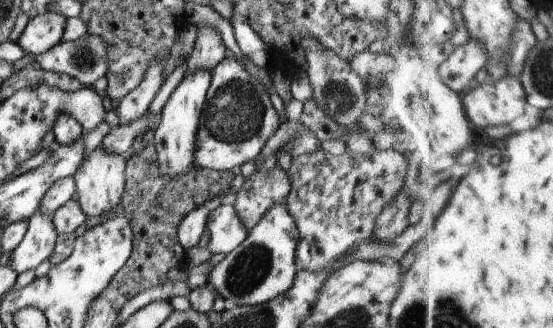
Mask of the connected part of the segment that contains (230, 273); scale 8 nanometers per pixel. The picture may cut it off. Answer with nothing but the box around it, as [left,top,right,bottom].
[208,200,299,309]

